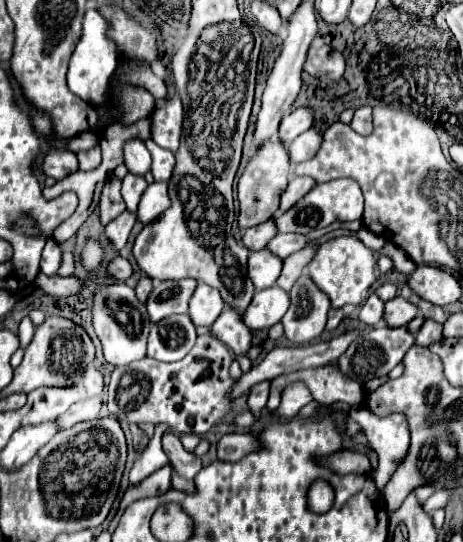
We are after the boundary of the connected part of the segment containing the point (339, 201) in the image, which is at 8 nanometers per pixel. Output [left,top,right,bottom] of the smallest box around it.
[274,178,364,234]

